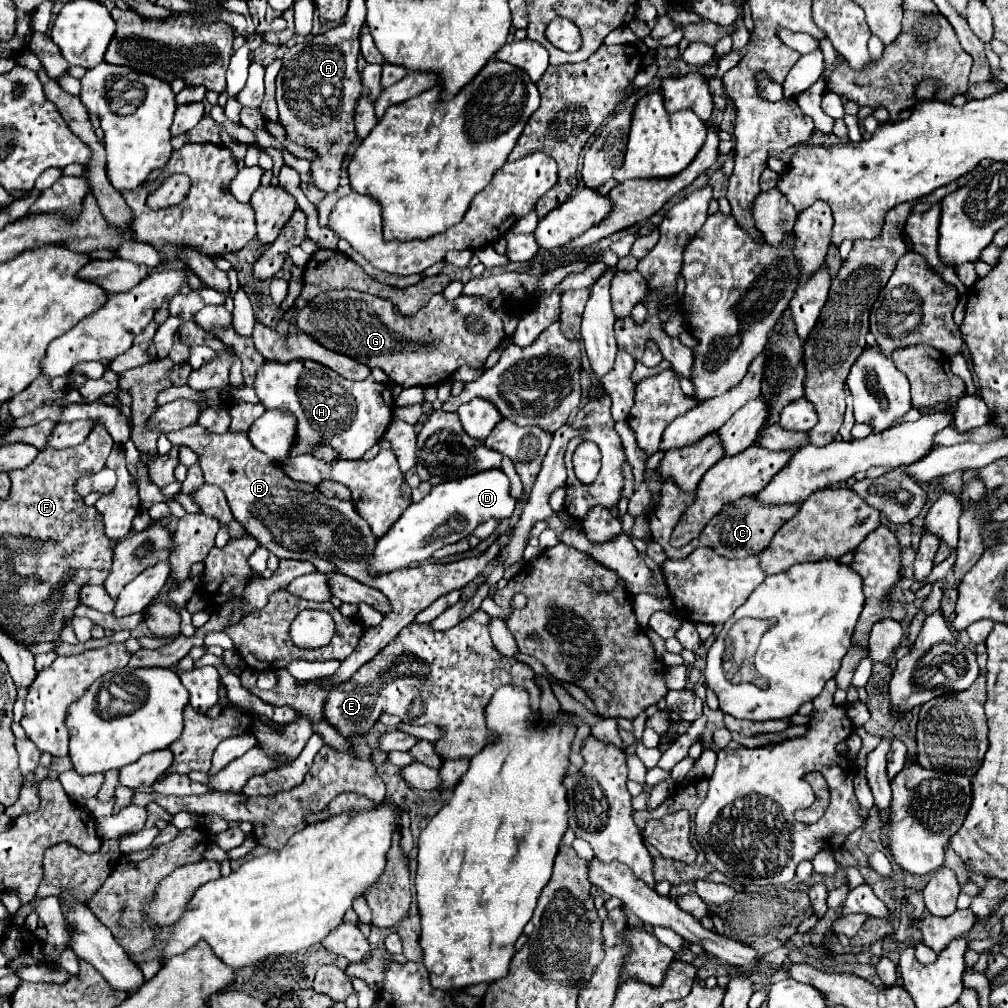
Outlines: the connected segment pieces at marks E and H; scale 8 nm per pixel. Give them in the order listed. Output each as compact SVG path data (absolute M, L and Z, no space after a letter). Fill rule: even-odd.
M479 609L447 631L433 631L427 623L407 625L377 657L331 691L325 705L325 721L333 725L339 735L367 733L365 729L369 729L383 711L401 717L403 723L411 721L411 725L433 723L445 731L435 743L435 751L443 761L471 759L491 739L483 709L495 687L513 683L527 687L531 693L537 691L533 669L515 657L503 657L491 643L487 623L489 615Z
M297 359L285 365L267 361L257 371L253 387L265 409L287 411L297 419L295 447L291 447L289 457L299 457L303 453L313 455L315 433L317 439L335 447L339 459L361 459L363 453L385 435L393 419L395 403L387 385L377 383L373 377L367 377L365 381L347 381L315 361Z

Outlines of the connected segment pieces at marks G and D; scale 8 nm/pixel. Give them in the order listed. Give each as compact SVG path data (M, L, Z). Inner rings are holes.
M353 289L323 291L323 295L317 295L299 309L297 327L335 353L347 355L371 369L383 369L401 387L445 383L461 365L483 365L489 353L501 343L501 319L489 309L485 297L475 295L459 295L455 301L445 301L443 295L435 295L421 311L405 317L399 315L391 301L375 295ZM467 315L479 315L485 321L485 329L471 333L465 321Z
M501 469L481 471L431 487L431 493L423 501L411 503L399 521L377 541L373 559L369 561L369 573L389 573L401 567L409 567L417 561L425 561L433 555L435 549L469 537L477 525L489 519L503 521L511 517L515 505L517 499L511 495L511 481Z

